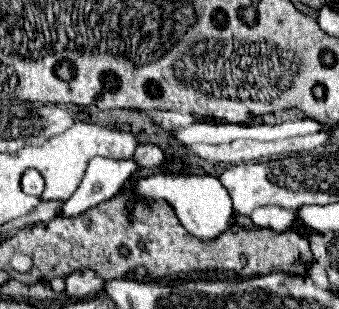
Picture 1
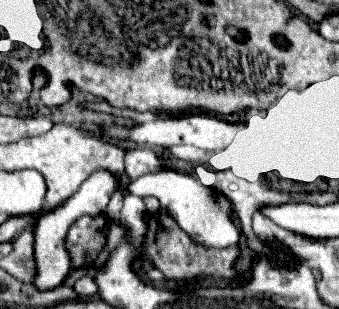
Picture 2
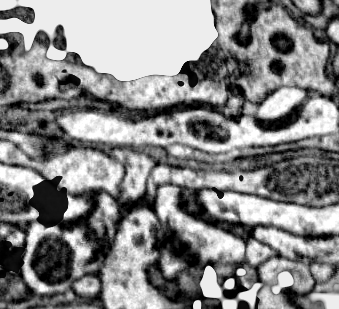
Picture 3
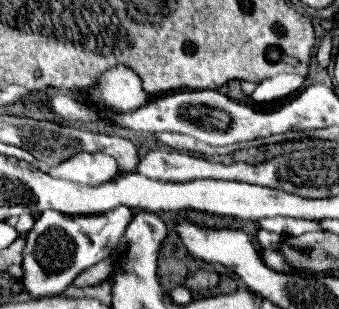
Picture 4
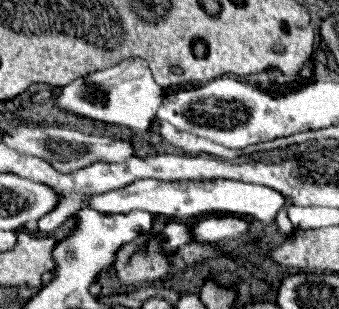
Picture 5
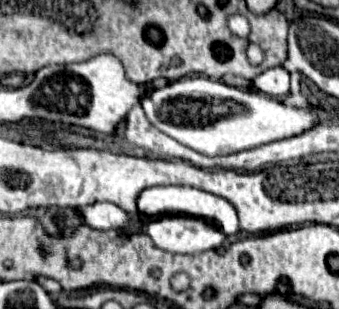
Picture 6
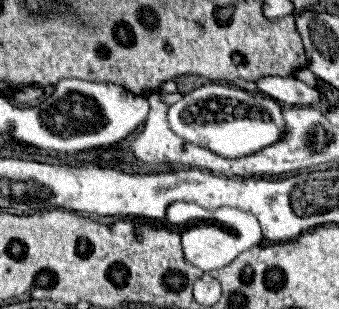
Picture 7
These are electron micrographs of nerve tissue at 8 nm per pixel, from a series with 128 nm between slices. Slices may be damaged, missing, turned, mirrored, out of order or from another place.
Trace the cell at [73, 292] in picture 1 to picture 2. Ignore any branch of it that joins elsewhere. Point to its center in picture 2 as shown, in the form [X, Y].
[87, 288]

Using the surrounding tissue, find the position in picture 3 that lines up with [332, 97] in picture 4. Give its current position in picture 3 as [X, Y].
[333, 109]

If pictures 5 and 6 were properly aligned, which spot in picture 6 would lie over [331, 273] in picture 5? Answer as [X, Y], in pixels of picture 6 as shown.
[290, 285]

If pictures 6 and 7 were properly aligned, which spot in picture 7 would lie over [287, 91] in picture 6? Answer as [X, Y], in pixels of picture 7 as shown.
[305, 95]

